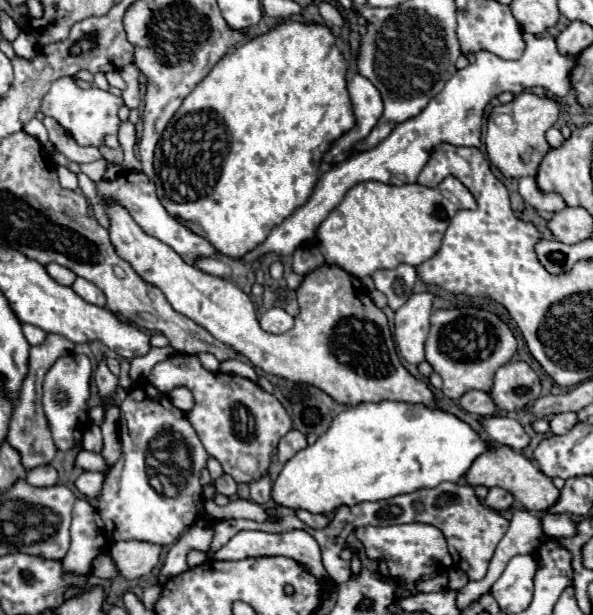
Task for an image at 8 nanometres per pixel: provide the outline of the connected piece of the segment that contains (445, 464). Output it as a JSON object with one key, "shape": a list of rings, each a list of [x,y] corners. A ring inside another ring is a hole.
{"shape":[[[376,402],[358,404],[340,412],[332,426],[312,444],[290,458],[272,484],[272,500],[292,510],[308,510],[312,514],[330,514],[340,506],[356,506],[360,502],[376,502],[420,488],[434,488],[440,482],[458,482],[490,442],[482,440],[466,422],[442,410],[430,410],[422,404]]]}

